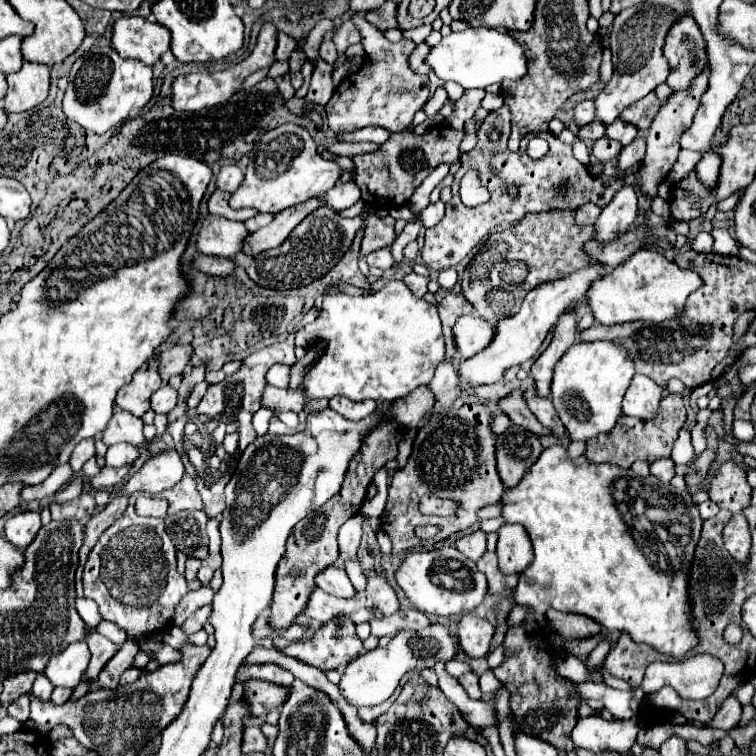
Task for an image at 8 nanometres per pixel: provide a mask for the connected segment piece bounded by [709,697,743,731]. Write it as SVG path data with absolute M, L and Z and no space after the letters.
M729 697L727 701L723 701L721 709L717 711L717 715L713 717L713 721L709 723L713 729L723 729L729 731L731 727L735 727L735 723L739 723L741 719L741 703L735 697Z

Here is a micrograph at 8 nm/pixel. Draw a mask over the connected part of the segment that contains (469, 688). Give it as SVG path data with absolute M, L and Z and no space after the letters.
M465 673L459 677L459 685L467 691L471 699L481 699L481 689L479 689L479 677L475 673Z

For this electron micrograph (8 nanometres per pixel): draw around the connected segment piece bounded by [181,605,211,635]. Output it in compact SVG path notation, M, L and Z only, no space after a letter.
M203 605L203 607L199 607L199 609L183 623L181 629L183 629L187 635L195 633L195 631L203 629L203 623L209 619L209 615L211 615L211 605Z

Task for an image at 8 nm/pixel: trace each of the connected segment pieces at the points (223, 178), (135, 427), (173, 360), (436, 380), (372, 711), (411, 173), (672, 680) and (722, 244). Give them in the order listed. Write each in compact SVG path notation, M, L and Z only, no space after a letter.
M231 163L231 165L223 165L219 175L217 175L217 187L219 189L225 189L229 193L235 193L237 191L237 185L241 185L241 177L243 177L243 171Z
M117 411L111 417L111 421L103 433L103 443L107 447L111 447L115 443L129 443L129 445L145 443L143 421L139 417L133 417L127 411Z
M175 345L159 353L159 375L163 381L169 381L173 375L181 375L193 353L191 345Z
M443 359L443 361L437 365L435 377L433 377L433 381L431 381L429 385L431 385L431 387L435 389L435 393L437 393L437 405L435 405L433 413L449 407L449 405L459 397L459 393L457 393L455 367L453 367L453 363L451 363L449 359Z
M405 674L399 683L399 686L394 691L393 695L383 703L373 707L360 707L358 709L360 718L362 718L362 720L365 722L375 722L379 716L388 711L388 709L394 703L395 699L397 699L397 697L399 696L402 686L408 681L408 679L408 674Z
M433 125L423 135L415 135L411 129L407 129L401 133L393 133L373 153L353 155L351 157L355 163L353 181L361 189L361 199L371 207L373 205L383 205L383 207L403 205L413 195L417 185L421 185L421 181L437 165L442 163L451 165L459 159L459 143L463 141L463 137L465 137L465 129L457 131L457 129L451 129L449 125L445 125L445 133L443 133L443 125Z
M699 653L699 655L693 655L683 661L653 661L647 667L647 673L645 673L645 679L640 688L645 691L645 694L649 694L655 689L661 689L663 685L671 685L679 697L699 701L699 699L707 699L709 695L715 693L721 675L723 675L723 663L709 653Z
M711 229L713 237L713 251L719 255L735 255L737 253L737 241L727 229Z

